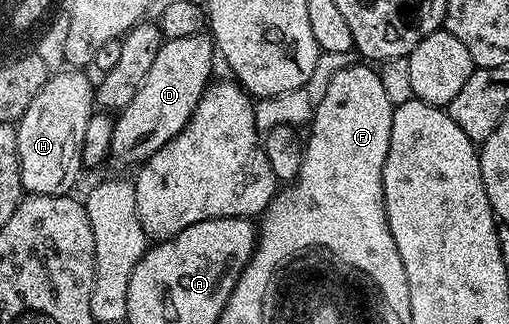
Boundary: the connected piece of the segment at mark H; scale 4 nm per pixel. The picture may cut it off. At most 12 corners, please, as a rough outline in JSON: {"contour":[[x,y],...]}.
{"contour":[[47,76],[16,123],[27,194],[66,195],[84,173],[95,82]]}

